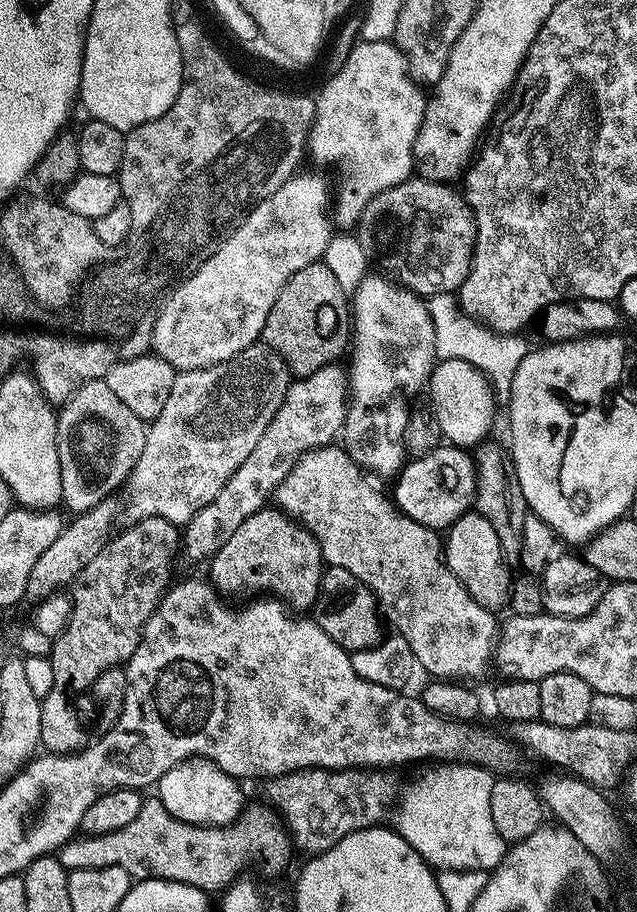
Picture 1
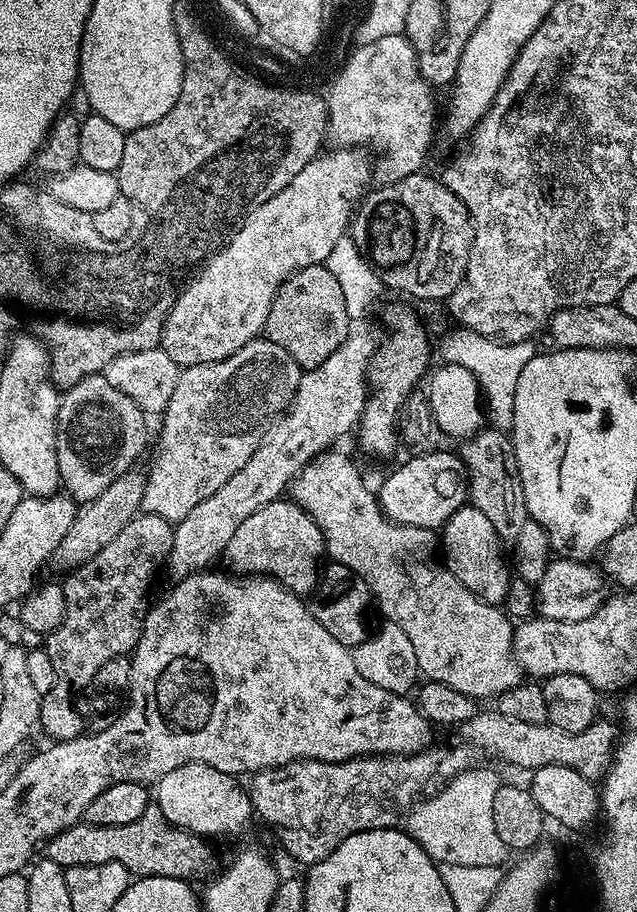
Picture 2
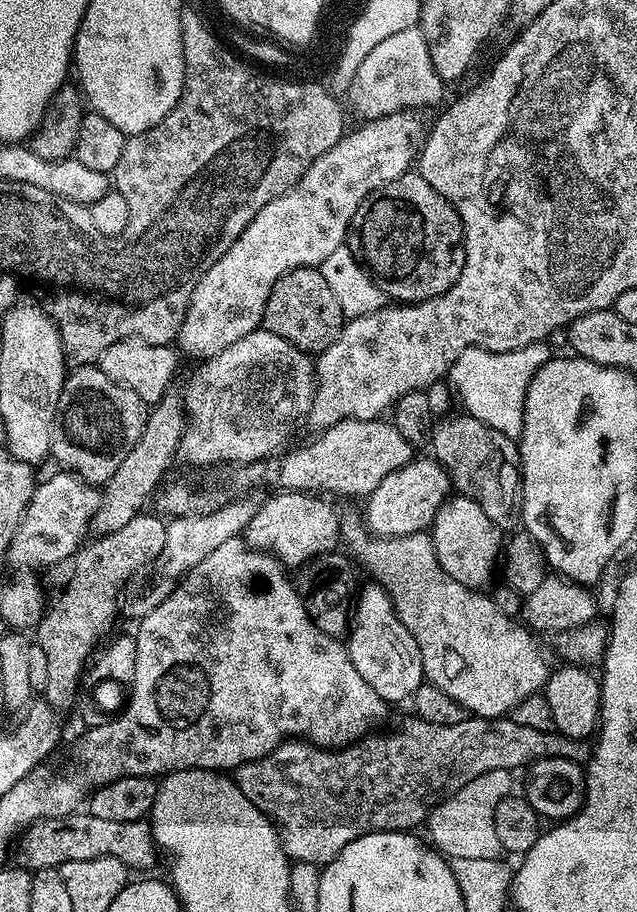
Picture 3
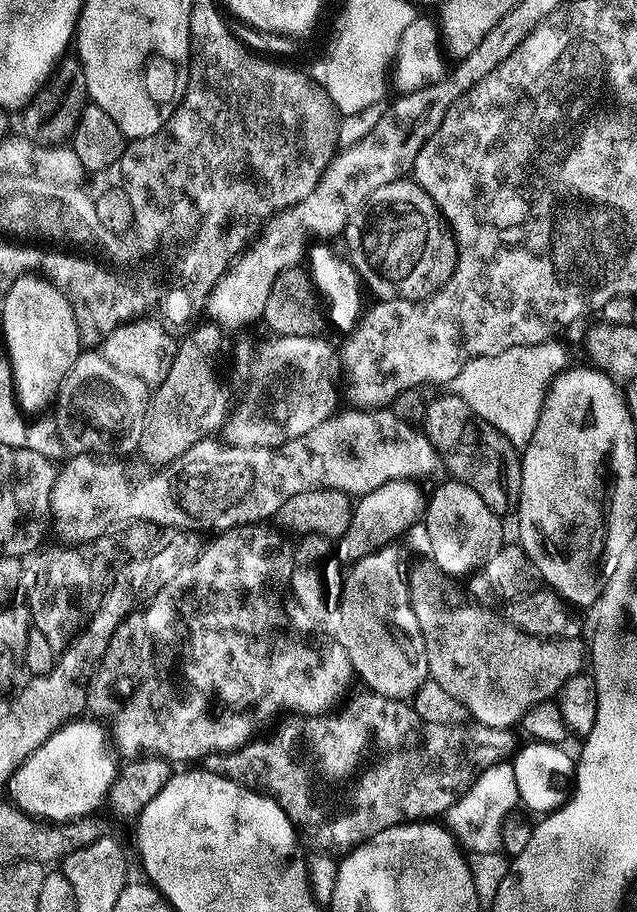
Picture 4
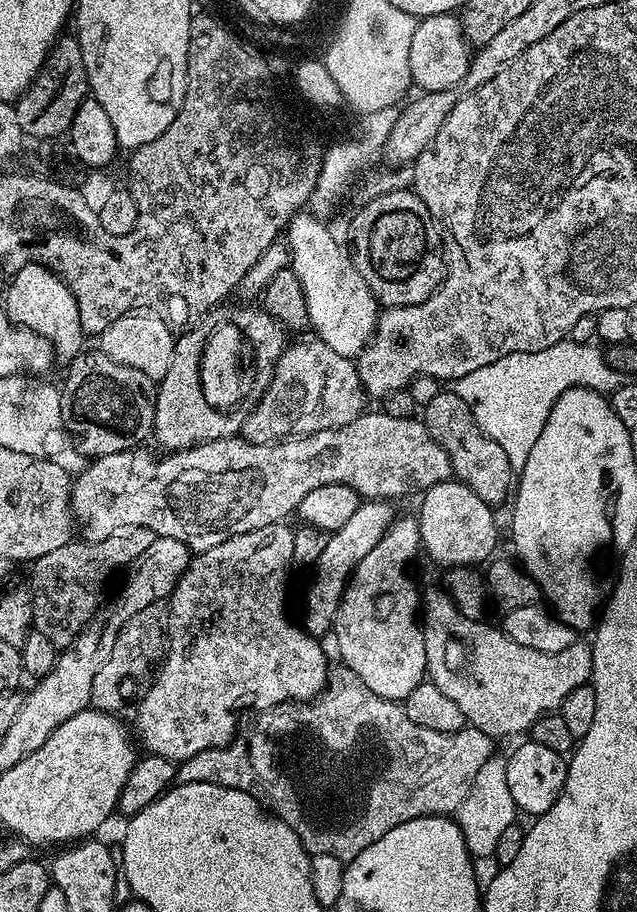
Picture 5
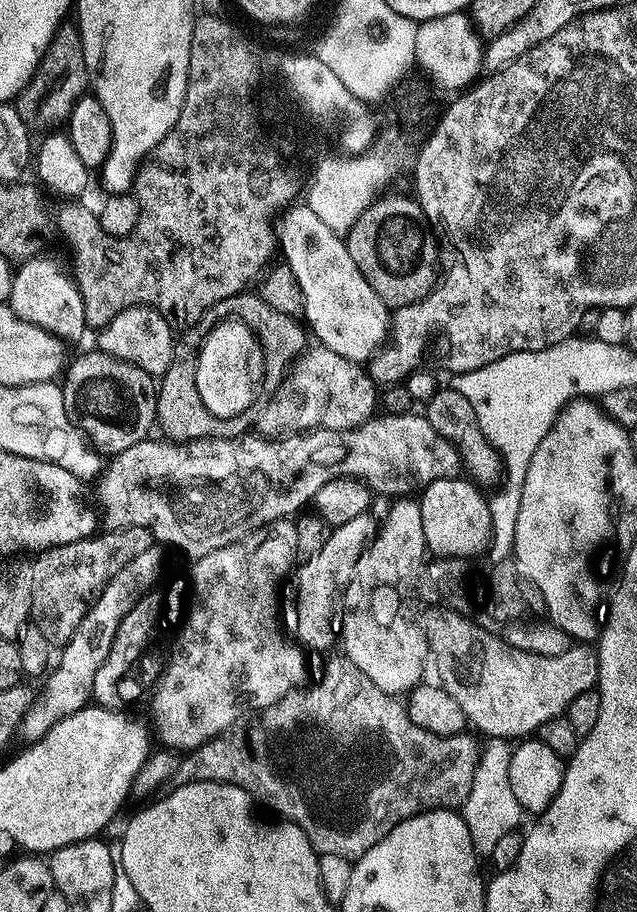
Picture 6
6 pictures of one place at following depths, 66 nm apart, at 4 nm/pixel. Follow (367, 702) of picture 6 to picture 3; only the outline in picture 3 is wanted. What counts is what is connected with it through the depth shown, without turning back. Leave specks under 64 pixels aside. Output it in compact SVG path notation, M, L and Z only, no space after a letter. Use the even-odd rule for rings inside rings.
M409 714L396 732L377 731L346 748L319 748L300 738L289 738L270 754L235 769L234 779L242 794L269 817L280 834L280 845L289 861L323 866L335 858L354 838L371 832L407 832L427 821L432 809L445 796L474 782L490 770L517 770L531 766L547 756L557 756L583 765L586 748L579 740L564 737L558 731L543 732L522 726L511 718L486 720L469 718L454 726L438 726Z

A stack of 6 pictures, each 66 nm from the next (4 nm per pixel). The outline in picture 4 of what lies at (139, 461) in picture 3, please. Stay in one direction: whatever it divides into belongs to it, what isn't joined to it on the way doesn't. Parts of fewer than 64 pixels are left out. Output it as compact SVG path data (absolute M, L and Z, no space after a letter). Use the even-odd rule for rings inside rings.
M205 325L196 330L191 329L179 341L169 373L151 393L146 425L136 451L137 457L140 456L150 466L149 469L155 470L168 465L190 446L215 435L223 427L227 417L228 404L219 396L220 384L216 380L211 362L220 352L223 333L215 325Z

